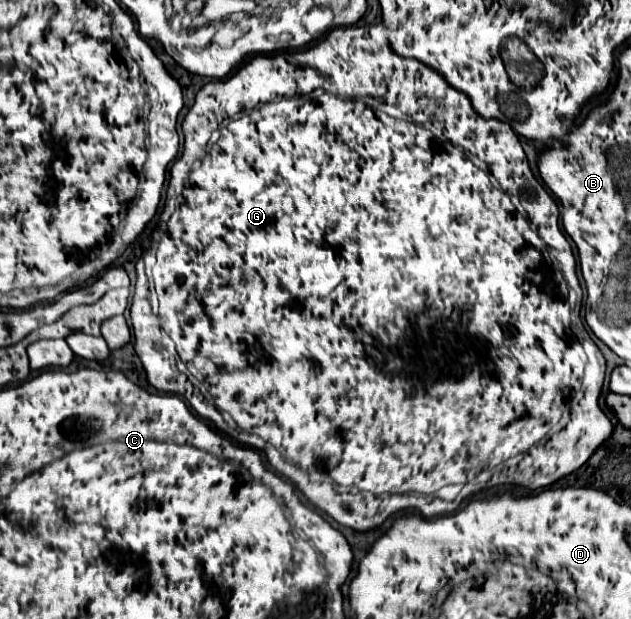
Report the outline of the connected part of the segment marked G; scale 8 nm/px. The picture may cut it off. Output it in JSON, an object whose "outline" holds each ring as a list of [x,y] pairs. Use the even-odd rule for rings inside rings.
{"outline":[[[364,25],[364,26],[359,26],[359,27],[347,27],[347,29],[345,29],[345,27],[337,27],[337,29],[331,29],[331,31],[329,31],[329,33],[327,33],[327,37],[325,37],[325,39],[321,39],[321,41],[319,41],[319,43],[315,43],[315,45],[313,45],[313,47],[309,47],[309,49],[301,49],[301,51],[285,51],[285,53],[273,53],[273,55],[255,55],[255,57],[253,57],[253,59],[251,59],[251,61],[249,61],[249,63],[245,63],[245,65],[243,65],[243,67],[239,67],[239,69],[237,69],[237,71],[235,71],[235,73],[233,73],[233,75],[229,75],[229,77],[227,77],[227,79],[221,79],[221,81],[209,81],[209,83],[207,83],[207,85],[203,85],[203,87],[201,87],[201,91],[199,91],[199,93],[197,93],[197,97],[195,97],[195,103],[193,103],[193,107],[191,107],[191,109],[189,109],[189,111],[188,111],[188,112],[187,112],[187,114],[186,114],[186,116],[185,116],[185,118],[184,118],[184,120],[183,120],[183,122],[182,122],[182,129],[183,129],[183,135],[184,135],[184,141],[185,141],[185,143],[183,143],[183,155],[181,155],[181,157],[179,157],[179,159],[177,159],[177,161],[175,161],[175,163],[173,163],[173,165],[172,165],[172,166],[171,166],[171,181],[169,181],[169,183],[171,183],[171,185],[169,185],[169,187],[171,187],[171,191],[169,191],[169,195],[171,195],[171,197],[177,197],[177,201],[179,201],[179,203],[177,203],[177,209],[175,209],[175,213],[173,213],[173,215],[171,215],[171,219],[169,219],[169,223],[167,223],[167,233],[165,233],[165,235],[163,235],[163,239],[161,239],[161,241],[163,241],[163,243],[161,243],[161,245],[159,245],[159,249],[157,249],[157,263],[155,263],[155,265],[153,265],[153,275],[152,275],[152,271],[151,271],[151,277],[149,277],[149,276],[148,276],[148,275],[147,275],[147,274],[146,274],[146,273],[145,273],[145,266],[144,266],[144,262],[143,262],[143,260],[142,260],[142,258],[140,258],[140,259],[139,259],[139,260],[138,260],[138,261],[137,261],[137,262],[136,262],[136,265],[135,265],[135,269],[136,269],[136,281],[137,281],[137,282],[136,282],[136,283],[135,283],[135,293],[133,293],[133,303],[131,303],[131,321],[133,321],[133,323],[131,323],[131,325],[133,325],[133,349],[135,349],[135,353],[137,353],[137,357],[139,357],[139,359],[141,359],[141,365],[143,365],[143,371],[145,371],[145,375],[147,375],[147,381],[149,381],[149,385],[153,385],[153,387],[155,387],[155,389],[159,389],[159,391],[163,391],[163,393],[173,393],[173,395],[181,395],[181,397],[185,397],[185,399],[187,399],[187,401],[189,401],[189,405],[191,405],[191,407],[193,407],[193,409],[195,409],[195,411],[197,411],[197,413],[199,413],[199,415],[201,415],[201,417],[203,417],[203,419],[209,419],[209,421],[213,421],[213,423],[215,423],[215,425],[216,425],[216,426],[215,426],[215,428],[216,428],[216,429],[218,429],[218,430],[219,430],[219,431],[223,431],[223,433],[226,433],[226,435],[228,435],[228,436],[229,436],[229,437],[233,437],[233,439],[235,439],[235,441],[237,441],[237,443],[247,443],[247,445],[249,445],[249,447],[253,447],[253,449],[261,449],[261,451],[263,451],[263,453],[265,453],[265,457],[267,457],[267,463],[269,463],[269,465],[271,465],[271,467],[273,467],[273,469],[275,469],[275,471],[277,471],[277,473],[281,473],[281,475],[283,475],[283,477],[287,477],[287,479],[289,479],[289,481],[291,481],[291,483],[293,483],[293,485],[295,485],[295,487],[297,487],[297,489],[299,489],[299,491],[301,491],[301,493],[303,493],[303,495],[305,495],[305,497],[307,497],[307,499],[309,499],[309,501],[311,501],[311,503],[313,503],[313,505],[315,505],[315,507],[317,507],[317,509],[321,509],[321,511],[323,511],[323,513],[327,513],[327,515],[329,515],[329,517],[331,517],[331,519],[335,519],[335,521],[337,521],[337,523],[339,523],[339,525],[345,525],[345,527],[351,527],[351,529],[355,529],[355,531],[367,531],[367,529],[373,529],[373,527],[379,527],[379,525],[381,525],[381,523],[383,523],[383,521],[385,521],[385,519],[387,519],[387,517],[389,517],[389,515],[393,515],[393,513],[397,513],[397,511],[401,511],[401,509],[419,509],[419,511],[421,511],[421,513],[423,513],[423,515],[425,515],[425,517],[433,517],[433,515],[441,515],[441,513],[453,513],[453,511],[455,511],[455,509],[457,509],[457,507],[459,507],[459,503],[461,503],[461,501],[463,501],[463,499],[465,499],[465,497],[467,497],[467,495],[473,495],[473,493],[461,493],[461,491],[462,491],[462,489],[463,489],[463,488],[464,488],[464,487],[466,487],[466,486],[468,486],[468,485],[469,485],[469,487],[471,487],[471,489],[474,489],[474,492],[476,492],[476,494],[478,494],[478,493],[480,493],[480,492],[482,492],[482,491],[485,491],[485,490],[488,490],[488,489],[486,489],[486,488],[485,488],[485,487],[486,487],[486,485],[489,485],[489,487],[495,487],[495,485],[519,485],[519,487],[527,487],[527,489],[541,489],[541,487],[549,487],[549,485],[551,485],[551,483],[555,483],[555,481],[557,481],[557,479],[561,479],[561,477],[565,477],[565,475],[569,475],[569,473],[573,473],[573,471],[577,471],[577,469],[579,469],[579,467],[581,467],[581,465],[583,465],[583,463],[585,463],[585,461],[587,461],[587,459],[589,459],[589,457],[591,457],[591,455],[593,455],[593,451],[595,451],[595,449],[597,449],[597,447],[599,447],[599,445],[601,445],[601,443],[603,443],[603,441],[605,441],[605,439],[609,439],[609,437],[611,437],[611,431],[613,431],[613,425],[611,425],[611,421],[609,421],[609,419],[607,419],[607,417],[605,417],[605,413],[603,413],[603,411],[601,411],[601,409],[599,409],[599,403],[597,403],[597,399],[599,399],[599,393],[601,393],[601,385],[603,385],[603,375],[599,375],[599,377],[595,377],[595,379],[591,379],[591,381],[589,381],[589,383],[583,383],[583,397],[581,397],[581,399],[580,399],[580,400],[577,400],[577,399],[573,399],[573,397],[572,397],[572,393],[573,393],[573,391],[575,391],[575,389],[579,389],[579,385],[581,385],[581,379],[583,379],[583,369],[585,369],[585,365],[587,365],[587,355],[585,355],[585,353],[583,353],[583,347],[581,347],[581,345],[579,345],[579,343],[575,343],[575,341],[573,341],[573,329],[571,329],[571,307],[569,307],[569,303],[567,303],[567,291],[565,291],[565,289],[567,289],[567,285],[565,285],[565,281],[567,281],[567,283],[569,283],[569,287],[571,287],[571,289],[573,289],[573,291],[575,291],[575,293],[577,293],[577,305],[579,305],[579,301],[581,301],[581,287],[579,287],[579,281],[577,281],[577,275],[575,275],[575,257],[573,257],[573,251],[571,251],[571,245],[569,245],[569,241],[567,241],[567,237],[565,237],[565,235],[563,235],[563,233],[561,233],[561,229],[559,229],[559,207],[557,207],[557,203],[555,203],[555,201],[553,201],[553,199],[551,199],[551,195],[549,195],[549,193],[547,193],[547,191],[545,191],[545,189],[543,189],[543,185],[541,185],[541,183],[539,183],[539,181],[537,181],[537,179],[535,179],[535,177],[533,177],[533,173],[531,173],[531,169],[529,169],[529,163],[527,163],[527,157],[525,157],[525,153],[523,153],[523,147],[521,147],[521,143],[519,143],[519,139],[517,139],[517,135],[515,135],[515,133],[513,133],[513,129],[511,129],[511,125],[509,125],[509,123],[505,123],[505,121],[497,121],[497,119],[483,119],[483,117],[481,117],[481,115],[479,115],[479,113],[475,113],[475,111],[471,111],[471,115],[469,115],[469,119],[467,119],[467,121],[463,121],[463,117],[465,117],[465,115],[467,115],[467,113],[469,113],[469,107],[471,107],[471,109],[473,109],[473,105],[471,105],[471,101],[469,101],[469,97],[467,97],[467,95],[465,95],[465,93],[461,93],[461,91],[457,91],[457,89],[453,89],[453,87],[451,87],[451,85],[449,85],[449,83],[447,83],[447,81],[445,81],[445,79],[441,79],[441,77],[439,77],[439,73],[437,73],[437,71],[435,71],[435,69],[431,69],[431,67],[427,67],[427,65],[425,65],[425,63],[421,63],[421,61],[417,61],[417,59],[407,59],[407,57],[399,57],[399,55],[397,55],[397,53],[393,53],[393,49],[391,49],[391,45],[389,45],[389,39],[387,39],[387,29],[386,29],[386,28],[385,28],[385,27],[383,27],[383,25]],[[441,105],[447,105],[447,107],[449,107],[449,105],[451,105],[451,107],[453,107],[453,109],[451,109],[451,111],[453,111],[453,113],[451,113],[451,111],[445,111],[445,107],[443,107],[443,109],[441,109]],[[447,141],[449,141],[449,145],[457,145],[457,147],[461,147],[461,149],[465,149],[465,151],[469,151],[469,153],[473,153],[473,155],[477,155],[477,157],[479,157],[479,159],[481,159],[481,161],[483,161],[483,163],[485,163],[485,165],[487,165],[487,169],[489,169],[489,173],[493,173],[493,177],[495,177],[495,179],[497,179],[497,181],[499,181],[499,185],[501,185],[501,189],[505,189],[505,193],[503,193],[503,191],[501,191],[501,189],[495,189],[495,187],[493,187],[493,185],[491,185],[491,181],[489,181],[489,175],[487,175],[487,173],[485,173],[485,171],[483,171],[483,169],[479,169],[479,167],[475,167],[475,165],[473,165],[473,163],[471,163],[471,161],[469,161],[469,159],[465,159],[465,153],[449,153],[449,151],[447,151]],[[507,193],[509,193],[509,195],[515,195],[515,197],[519,197],[519,201],[521,201],[521,205],[523,205],[523,209],[525,209],[525,213],[527,213],[527,219],[529,219],[529,221],[527,221],[527,219],[525,219],[525,217],[523,217],[523,215],[519,215],[519,213],[517,213],[517,211],[515,211],[515,207],[513,207],[513,205],[511,205],[511,201],[509,201],[509,195],[507,195]],[[548,247],[551,247],[551,249],[553,249],[553,251],[555,251],[555,257],[557,257],[557,263],[559,263],[559,269],[561,269],[561,273],[563,273],[563,277],[565,277],[565,281],[563,281],[563,277],[561,277],[561,273],[559,273],[559,271],[555,271],[555,269],[553,269],[553,263],[551,263],[551,257],[549,257],[549,251],[548,251]],[[163,301],[177,301],[177,305],[171,305],[171,307],[173,307],[173,309],[171,309],[171,307],[169,307],[169,309],[165,309],[165,313],[161,313],[161,315],[157,315],[157,313],[158,313],[158,308],[159,308],[159,307],[163,307]],[[393,401],[395,401],[395,403],[397,403],[397,407],[399,407],[399,411],[393,411]],[[567,408],[569,408],[569,413],[570,413],[570,415],[569,415],[569,421],[567,421],[567,424],[566,424],[566,426],[564,426],[564,427],[562,427],[562,425],[561,425],[561,424],[559,424],[559,421],[560,421],[560,419],[561,419],[561,417],[562,417],[562,416],[563,416],[563,413],[564,413],[564,411],[565,411],[565,409],[567,409]],[[500,465],[503,465],[503,466],[505,466],[505,469],[501,469],[501,470],[500,470],[500,471],[501,471],[501,473],[499,473],[499,474],[501,474],[501,475],[494,475],[494,471],[495,471],[495,469],[496,469],[496,468],[497,468],[497,467],[499,467],[499,466],[500,466]]]}

